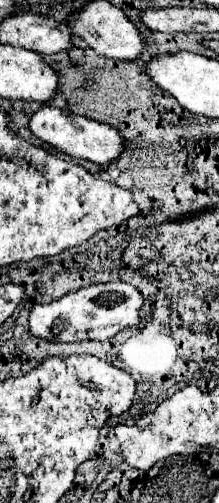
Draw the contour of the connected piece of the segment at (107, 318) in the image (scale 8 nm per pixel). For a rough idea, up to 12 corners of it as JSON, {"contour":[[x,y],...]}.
{"contour":[[107,282],[35,304],[31,334],[109,340],[139,330],[141,292]]}

